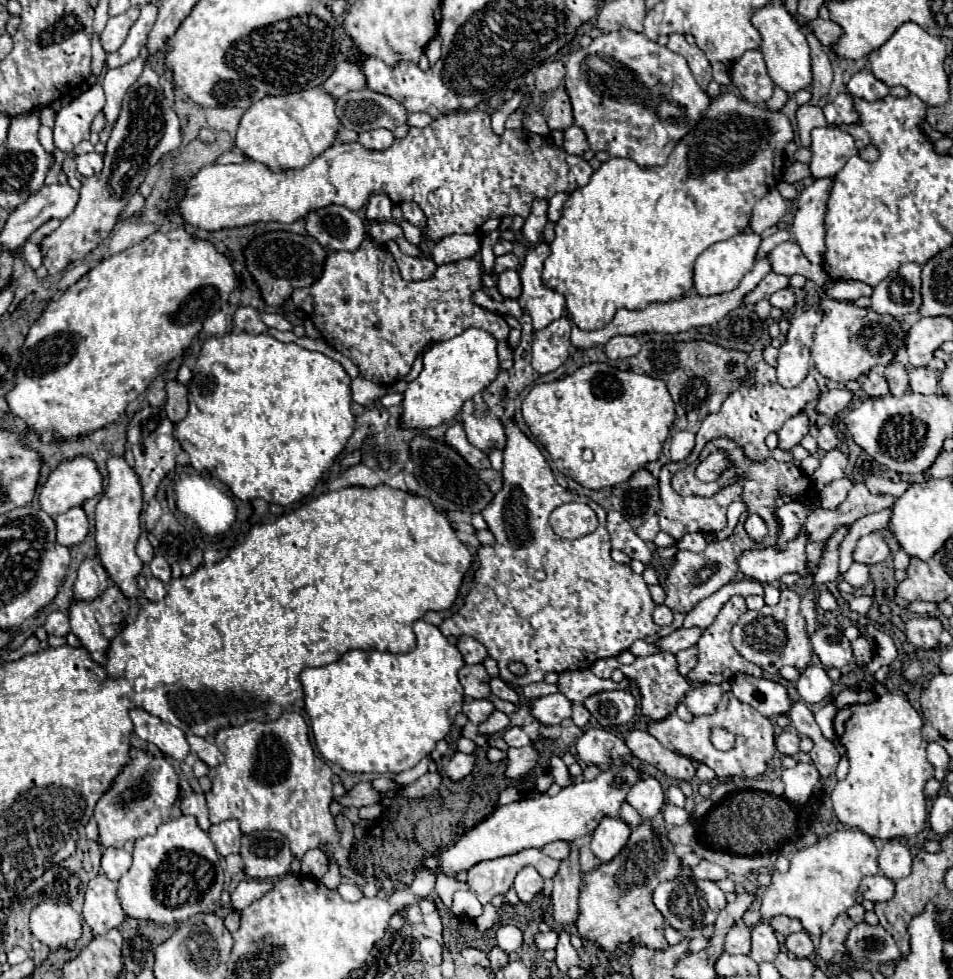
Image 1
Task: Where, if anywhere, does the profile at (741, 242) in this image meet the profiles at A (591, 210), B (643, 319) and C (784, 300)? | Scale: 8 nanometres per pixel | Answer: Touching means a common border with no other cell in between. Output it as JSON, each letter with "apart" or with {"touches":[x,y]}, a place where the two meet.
{"A":{"touches":[707,247]},"B":{"touches":[731,289]},"C":"apart"}

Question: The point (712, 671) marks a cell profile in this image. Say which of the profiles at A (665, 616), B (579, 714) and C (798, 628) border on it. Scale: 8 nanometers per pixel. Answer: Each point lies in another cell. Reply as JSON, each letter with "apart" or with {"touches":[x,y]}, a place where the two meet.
{"A":"apart","B":"apart","C":{"touches":[738,651]}}

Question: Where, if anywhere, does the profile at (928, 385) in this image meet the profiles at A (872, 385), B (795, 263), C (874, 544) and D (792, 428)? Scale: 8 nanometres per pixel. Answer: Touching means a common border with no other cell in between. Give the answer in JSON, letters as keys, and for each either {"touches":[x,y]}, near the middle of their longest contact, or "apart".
{"A":"apart","B":"apart","C":"apart","D":"apart"}

